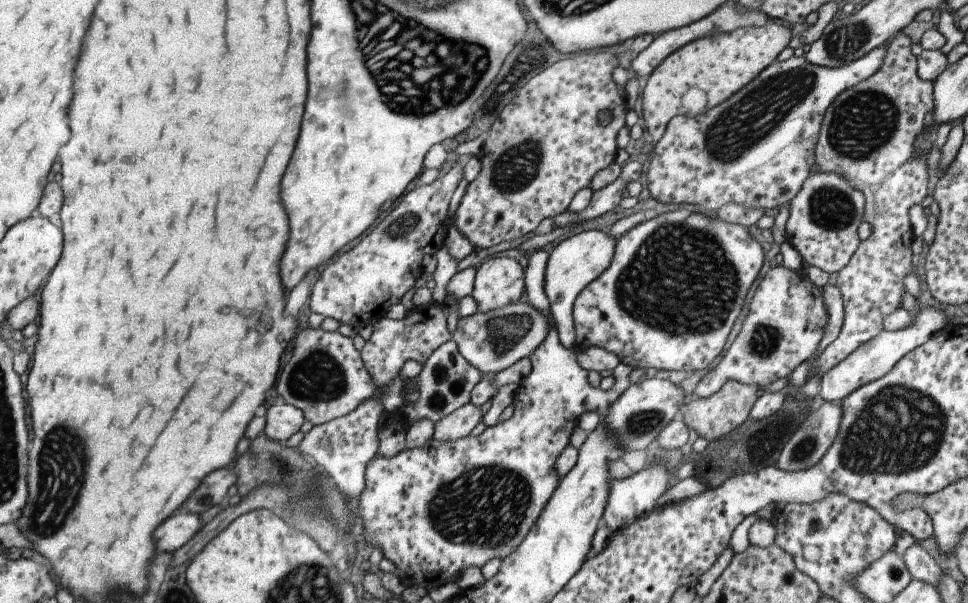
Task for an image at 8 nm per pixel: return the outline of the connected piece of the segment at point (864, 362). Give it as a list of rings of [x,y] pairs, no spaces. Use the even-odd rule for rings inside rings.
[[[925,306],[918,310],[913,316],[912,323],[902,329],[895,331],[884,331],[881,329],[873,338],[860,344],[853,352],[849,353],[839,364],[836,364],[821,376],[819,389],[817,390],[818,399],[825,402],[831,400],[843,400],[856,388],[868,382],[881,378],[897,364],[908,352],[917,348],[920,344],[927,342],[928,338],[936,335],[941,328],[948,324],[948,317],[944,311],[933,306]]]

